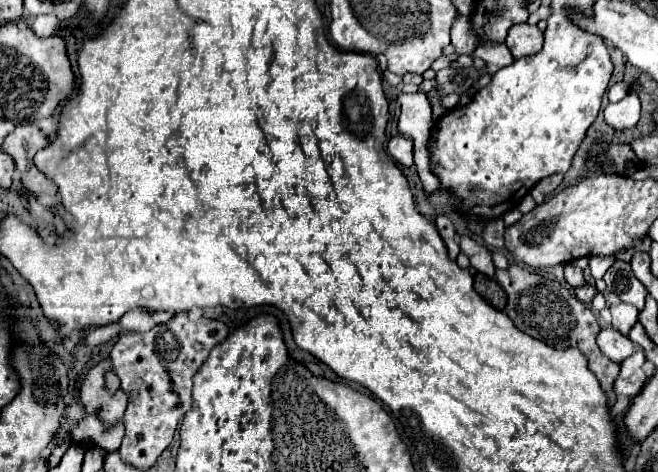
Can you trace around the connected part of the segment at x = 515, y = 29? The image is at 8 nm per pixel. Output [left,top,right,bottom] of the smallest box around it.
[505,24,543,58]

